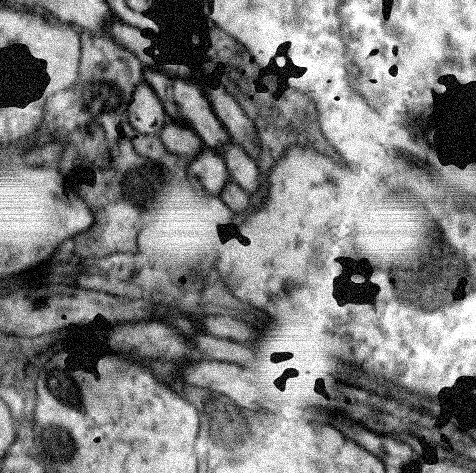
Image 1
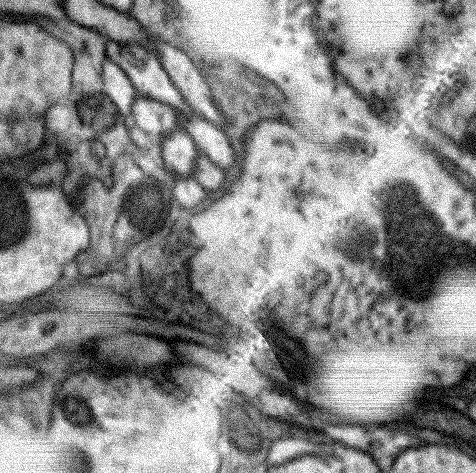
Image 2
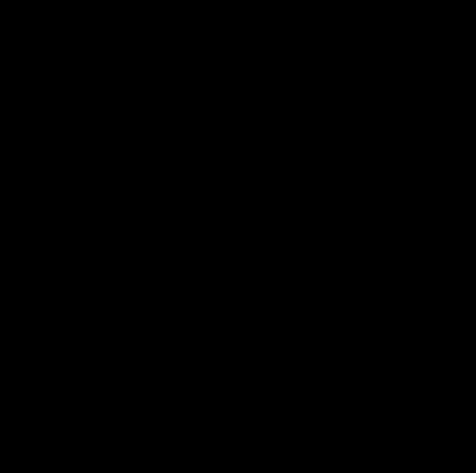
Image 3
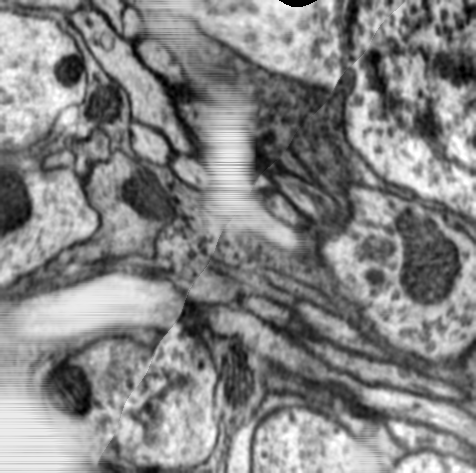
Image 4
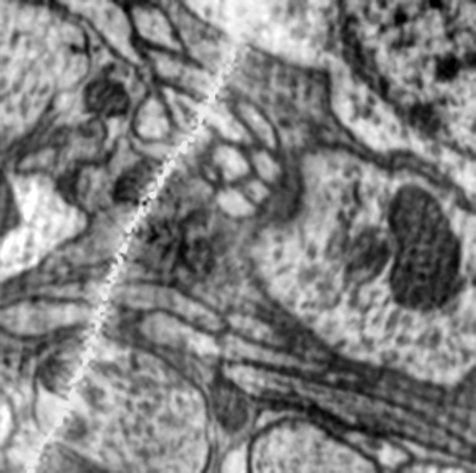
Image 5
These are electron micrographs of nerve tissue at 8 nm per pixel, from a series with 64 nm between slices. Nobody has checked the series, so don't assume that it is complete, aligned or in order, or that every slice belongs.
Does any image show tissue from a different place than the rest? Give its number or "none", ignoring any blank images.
none

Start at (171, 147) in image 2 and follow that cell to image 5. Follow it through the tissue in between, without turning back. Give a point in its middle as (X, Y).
(226, 165)

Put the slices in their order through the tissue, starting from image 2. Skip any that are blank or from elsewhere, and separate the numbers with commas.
2, 1, 5, 4

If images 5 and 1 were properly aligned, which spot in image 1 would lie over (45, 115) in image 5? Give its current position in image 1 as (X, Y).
(48, 115)

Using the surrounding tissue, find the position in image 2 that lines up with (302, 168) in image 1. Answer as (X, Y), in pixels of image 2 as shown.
(286, 153)

